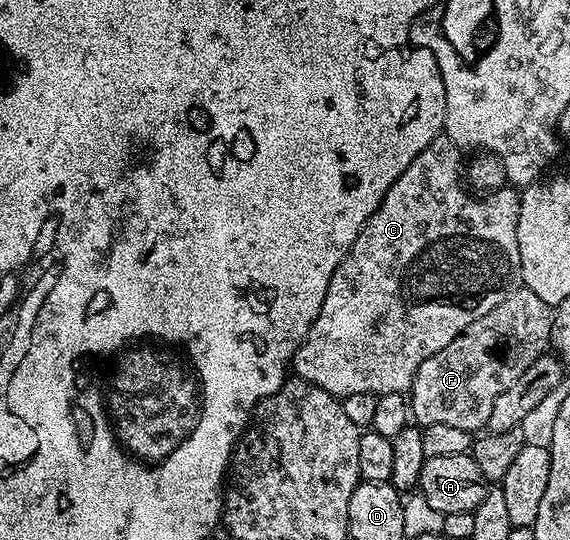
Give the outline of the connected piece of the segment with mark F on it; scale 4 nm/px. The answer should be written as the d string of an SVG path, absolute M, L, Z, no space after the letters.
M518 287L499 307L475 319L443 351L431 355L420 367L411 390L411 417L418 426L444 423L473 433L486 428L495 399L550 348L554 306L543 303L539 295Z

